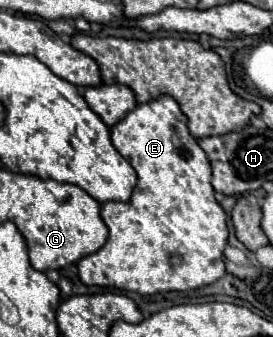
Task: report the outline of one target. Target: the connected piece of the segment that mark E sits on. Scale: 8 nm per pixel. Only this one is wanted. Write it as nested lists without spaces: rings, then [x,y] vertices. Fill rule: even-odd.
[[[170,96],[138,104],[124,120],[112,128],[112,144],[124,158],[132,158],[132,168],[138,174],[138,184],[130,202],[102,204],[102,218],[110,230],[108,242],[96,252],[78,262],[80,280],[86,286],[114,286],[138,294],[186,292],[208,286],[226,274],[224,248],[228,244],[226,212],[214,198],[210,184],[212,170],[198,140],[188,132],[188,120],[178,102]]]

